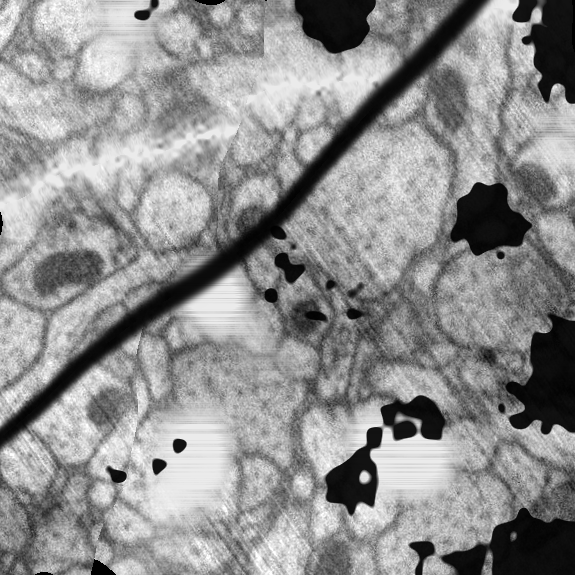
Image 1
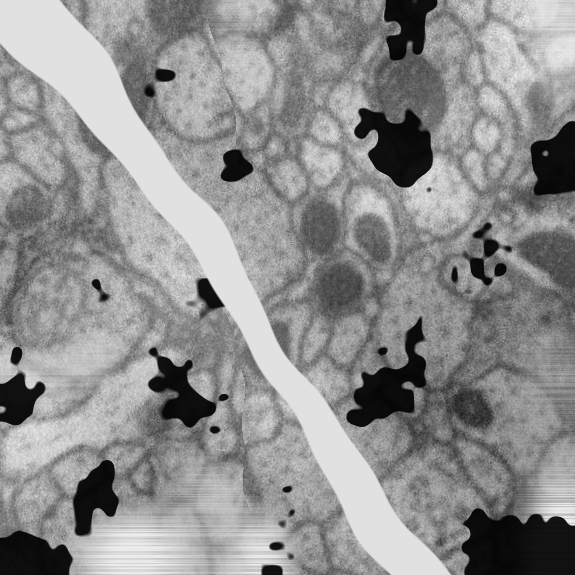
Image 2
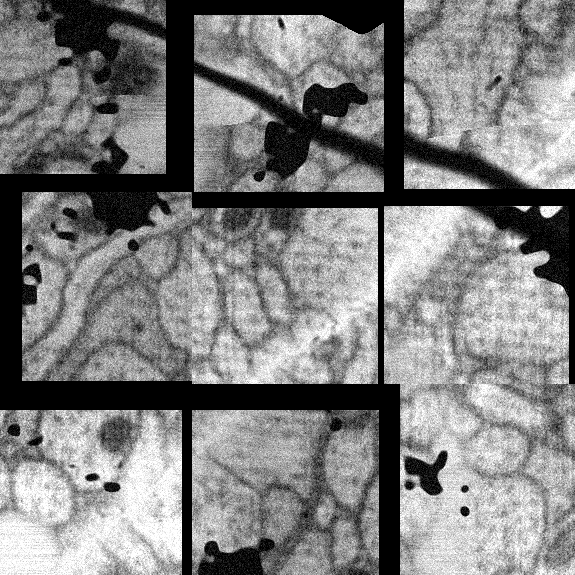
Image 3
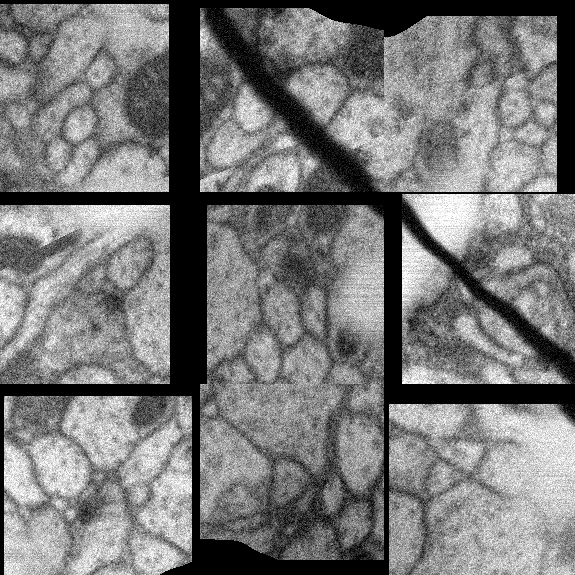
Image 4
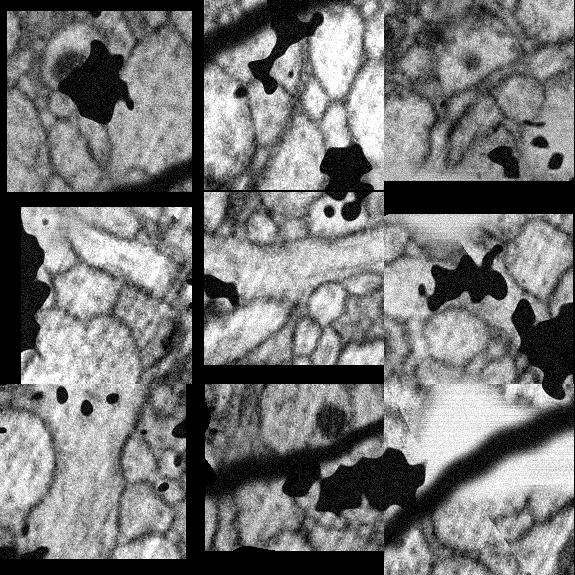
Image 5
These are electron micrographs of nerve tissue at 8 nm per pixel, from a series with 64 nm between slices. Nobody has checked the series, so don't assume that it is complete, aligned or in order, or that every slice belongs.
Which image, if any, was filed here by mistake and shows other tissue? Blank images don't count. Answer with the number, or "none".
none

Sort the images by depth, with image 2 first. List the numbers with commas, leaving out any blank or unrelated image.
2, 4, 1, 3, 5

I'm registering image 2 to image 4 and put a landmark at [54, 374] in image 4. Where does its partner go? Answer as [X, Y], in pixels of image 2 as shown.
[544, 371]

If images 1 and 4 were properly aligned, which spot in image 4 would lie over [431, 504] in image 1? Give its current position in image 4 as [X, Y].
[459, 530]

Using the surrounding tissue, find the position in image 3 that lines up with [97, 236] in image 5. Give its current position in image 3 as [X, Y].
[506, 396]

